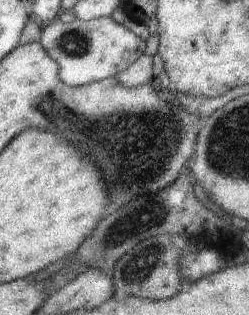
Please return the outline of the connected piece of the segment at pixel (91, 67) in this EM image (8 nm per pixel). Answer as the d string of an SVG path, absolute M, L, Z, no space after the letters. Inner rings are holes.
M112 17L94 20L57 18L42 26L40 44L59 65L61 81L75 87L112 78L126 70L145 51L145 41Z

